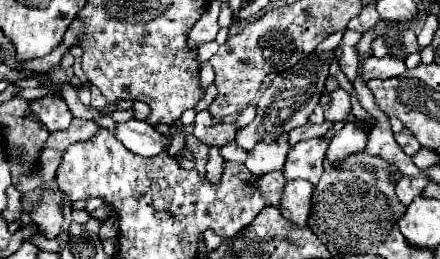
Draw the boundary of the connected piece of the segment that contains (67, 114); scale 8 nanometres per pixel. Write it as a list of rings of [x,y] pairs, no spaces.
[[[46,96],[46,98],[34,100],[32,110],[50,132],[66,130],[72,122],[72,112],[68,110],[62,96]]]

